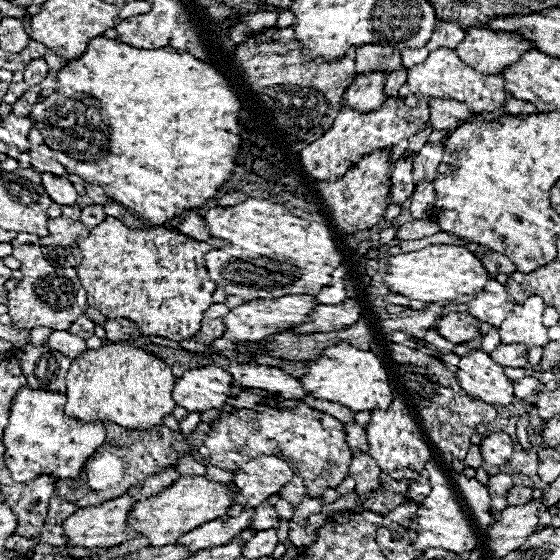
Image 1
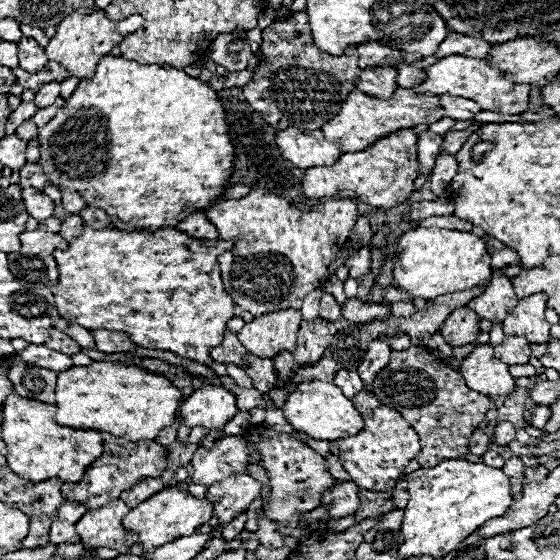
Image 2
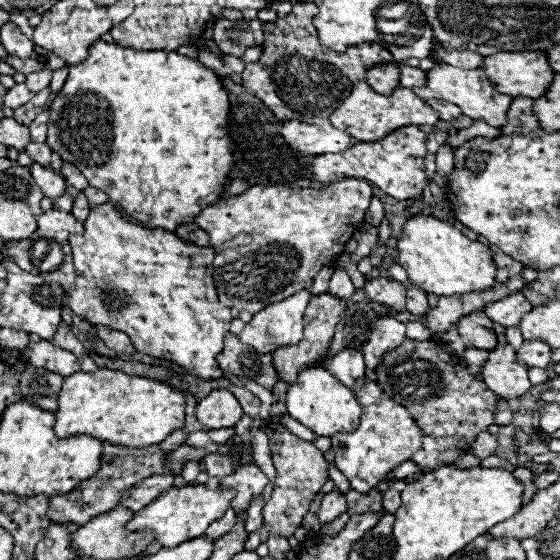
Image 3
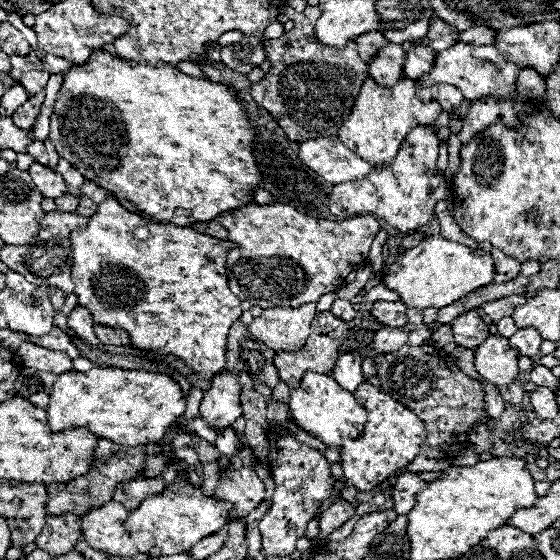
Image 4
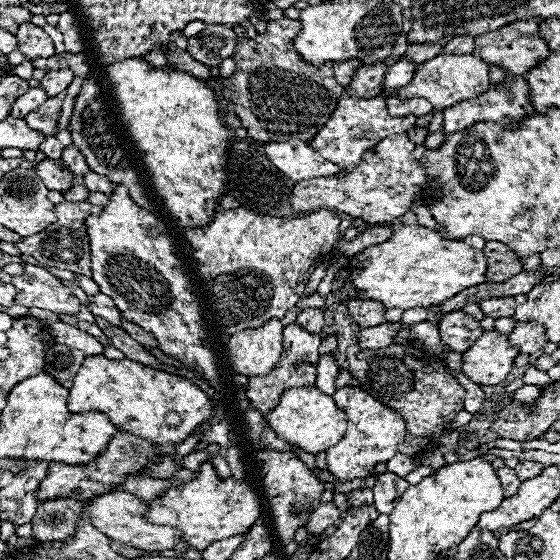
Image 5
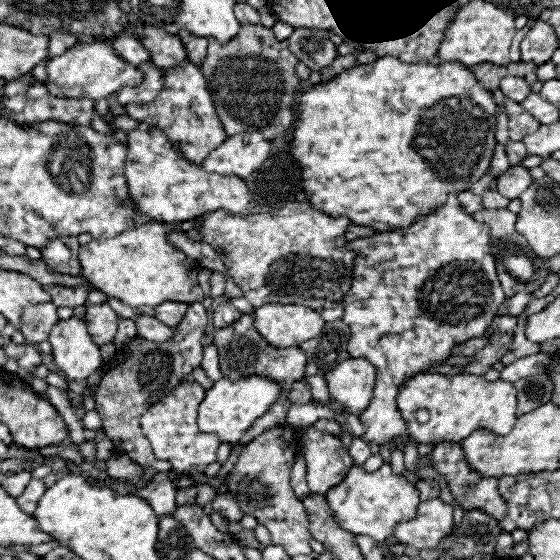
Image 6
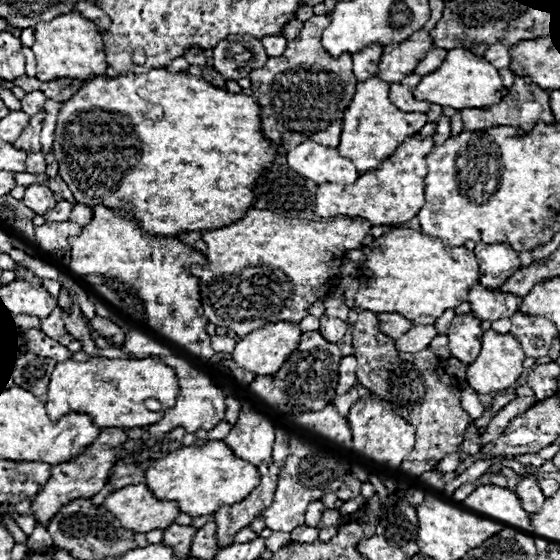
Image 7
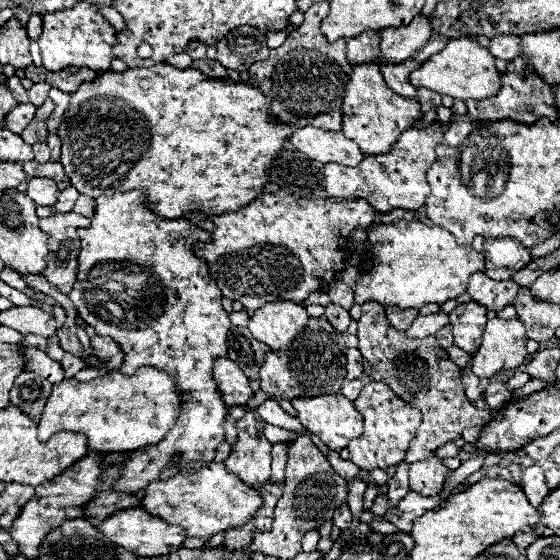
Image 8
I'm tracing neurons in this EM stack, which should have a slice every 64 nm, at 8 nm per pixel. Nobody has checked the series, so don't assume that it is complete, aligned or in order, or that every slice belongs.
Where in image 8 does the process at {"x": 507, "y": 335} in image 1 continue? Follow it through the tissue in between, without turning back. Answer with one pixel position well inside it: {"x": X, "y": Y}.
{"x": 557, "y": 287}

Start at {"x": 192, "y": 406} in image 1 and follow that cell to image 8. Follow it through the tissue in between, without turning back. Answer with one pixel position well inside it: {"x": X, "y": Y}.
{"x": 236, "y": 388}

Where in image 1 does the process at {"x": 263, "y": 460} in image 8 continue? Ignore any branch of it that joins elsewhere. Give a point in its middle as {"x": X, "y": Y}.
{"x": 269, "y": 476}

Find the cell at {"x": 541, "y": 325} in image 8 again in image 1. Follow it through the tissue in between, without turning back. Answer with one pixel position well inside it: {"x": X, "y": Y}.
{"x": 509, "y": 356}

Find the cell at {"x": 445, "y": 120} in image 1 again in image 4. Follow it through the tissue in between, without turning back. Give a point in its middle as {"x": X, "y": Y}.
{"x": 446, "y": 96}

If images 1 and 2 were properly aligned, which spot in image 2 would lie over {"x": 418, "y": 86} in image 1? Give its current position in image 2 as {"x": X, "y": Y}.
{"x": 432, "y": 85}

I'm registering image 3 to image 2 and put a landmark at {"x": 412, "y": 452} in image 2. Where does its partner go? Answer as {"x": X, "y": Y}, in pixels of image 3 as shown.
{"x": 410, "y": 452}

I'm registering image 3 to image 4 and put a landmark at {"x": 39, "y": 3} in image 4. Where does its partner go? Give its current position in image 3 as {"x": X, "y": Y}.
{"x": 42, "y": 5}

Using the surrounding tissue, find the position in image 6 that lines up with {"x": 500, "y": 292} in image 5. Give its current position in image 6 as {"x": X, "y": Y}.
{"x": 66, "y": 283}

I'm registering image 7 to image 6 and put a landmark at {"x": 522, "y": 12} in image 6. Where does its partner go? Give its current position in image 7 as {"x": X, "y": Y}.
{"x": 24, "y": 24}

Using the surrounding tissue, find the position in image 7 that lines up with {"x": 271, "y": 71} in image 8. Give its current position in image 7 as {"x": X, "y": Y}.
{"x": 270, "y": 82}

